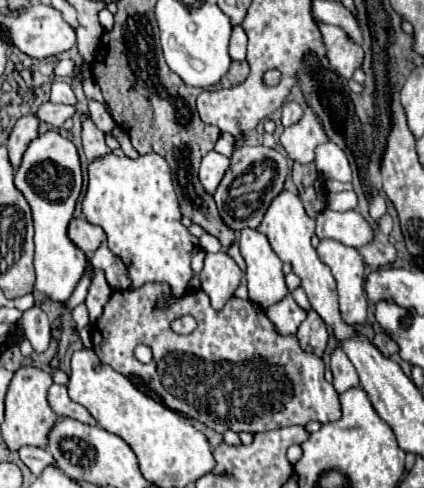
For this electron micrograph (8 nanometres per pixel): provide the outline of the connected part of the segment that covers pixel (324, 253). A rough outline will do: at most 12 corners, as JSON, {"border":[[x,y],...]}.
{"border":[[321,239],[319,259],[337,279],[343,321],[367,319],[365,263],[357,249]]}

